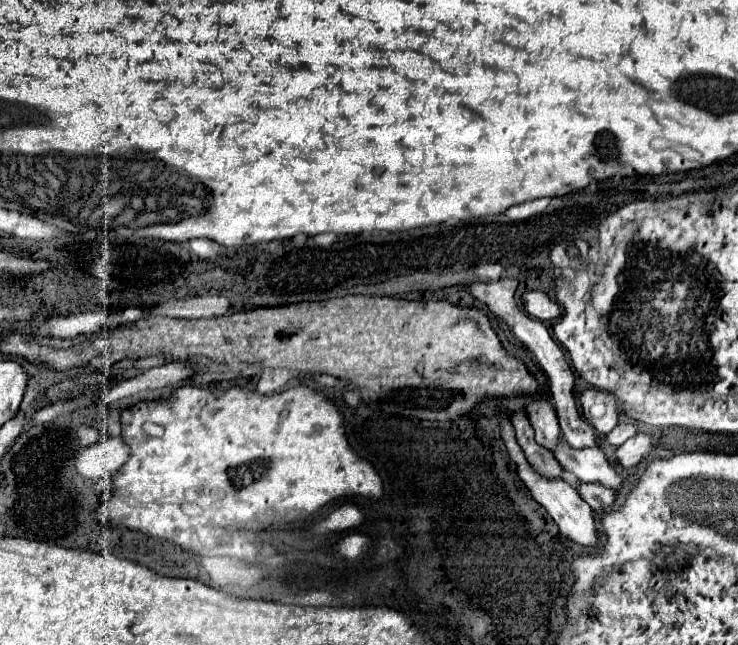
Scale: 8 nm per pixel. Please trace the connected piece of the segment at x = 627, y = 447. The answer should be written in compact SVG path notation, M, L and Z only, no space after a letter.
M639 432L635 438L629 438L625 444L619 446L617 450L617 460L621 462L623 468L633 468L637 466L645 454L651 452L653 448L653 436Z

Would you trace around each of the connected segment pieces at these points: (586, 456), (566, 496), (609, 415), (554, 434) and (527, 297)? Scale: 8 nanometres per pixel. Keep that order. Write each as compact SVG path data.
M565 442L559 444L559 450L553 452L563 470L571 472L579 482L595 482L613 492L621 490L625 478L609 464L601 448L571 450Z
M503 416L501 418L501 436L505 440L505 444L509 446L509 456L511 460L517 464L517 474L519 478L525 482L525 486L529 488L531 496L549 512L549 516L555 520L555 524L559 526L559 532L563 538L579 544L579 546L585 546L585 548L597 548L599 546L599 534L597 534L597 524L595 524L595 516L593 516L593 510L591 506L579 496L579 492L567 484L565 480L557 478L557 480L547 480L547 478L541 478L539 474L535 474L531 470L531 466L525 462L523 458L523 450L519 450L519 444L515 442L515 432L513 432L513 426L511 422Z
M597 388L583 390L581 408L583 408L583 416L587 418L587 422L601 434L609 434L619 424L621 412L611 392L597 390Z
M535 400L529 404L527 412L529 412L529 422L535 430L535 442L553 452L561 442L561 428L555 408L551 406L549 400Z
M539 290L525 292L523 304L525 304L527 314L537 318L537 320L555 322L555 320L561 318L561 306L557 302L553 302L545 292L539 292Z

